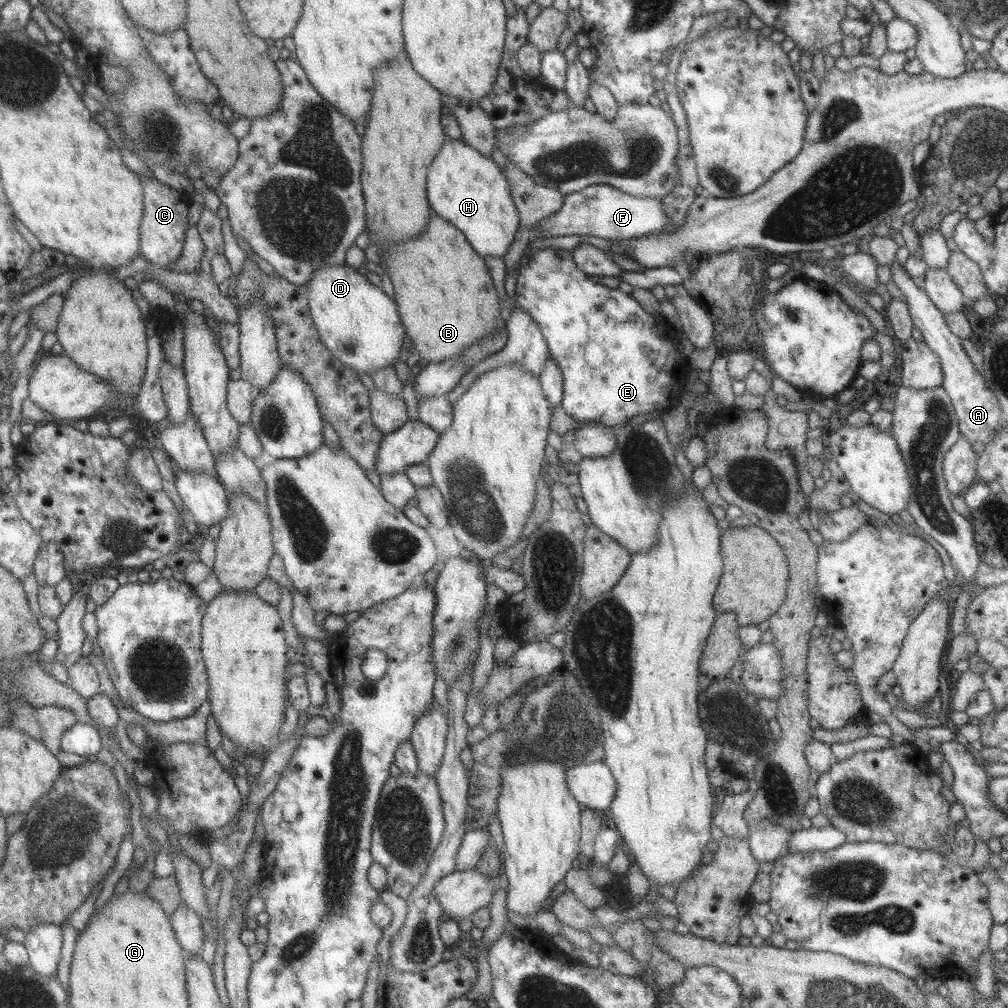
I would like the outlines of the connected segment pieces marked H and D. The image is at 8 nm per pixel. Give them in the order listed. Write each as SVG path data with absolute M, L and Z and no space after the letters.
M445 138L437 155L427 167L425 190L431 212L437 213L439 217L443 217L445 221L453 224L453 227L459 229L478 256L482 258L504 256L514 240L519 216L513 199L510 197L507 179L490 156L485 157L479 154L477 149L467 145L461 139Z
M335 264L315 270L305 286L308 291L310 316L317 329L319 340L347 370L351 369L355 375L366 373L370 376L377 369L387 367L387 365L393 366L398 361L406 333L399 313L397 313L395 302L388 298L383 290L373 286L363 274L359 274L357 270L346 264L341 266Z

